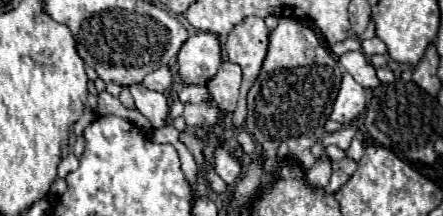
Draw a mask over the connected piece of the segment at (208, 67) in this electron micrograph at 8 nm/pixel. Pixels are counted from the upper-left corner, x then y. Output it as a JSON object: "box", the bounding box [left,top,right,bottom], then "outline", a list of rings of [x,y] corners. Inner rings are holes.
{"box":[178,32,222,86],"outline":[[[212,32],[192,34],[178,54],[178,74],[184,84],[204,86],[222,64],[220,42]]]}

